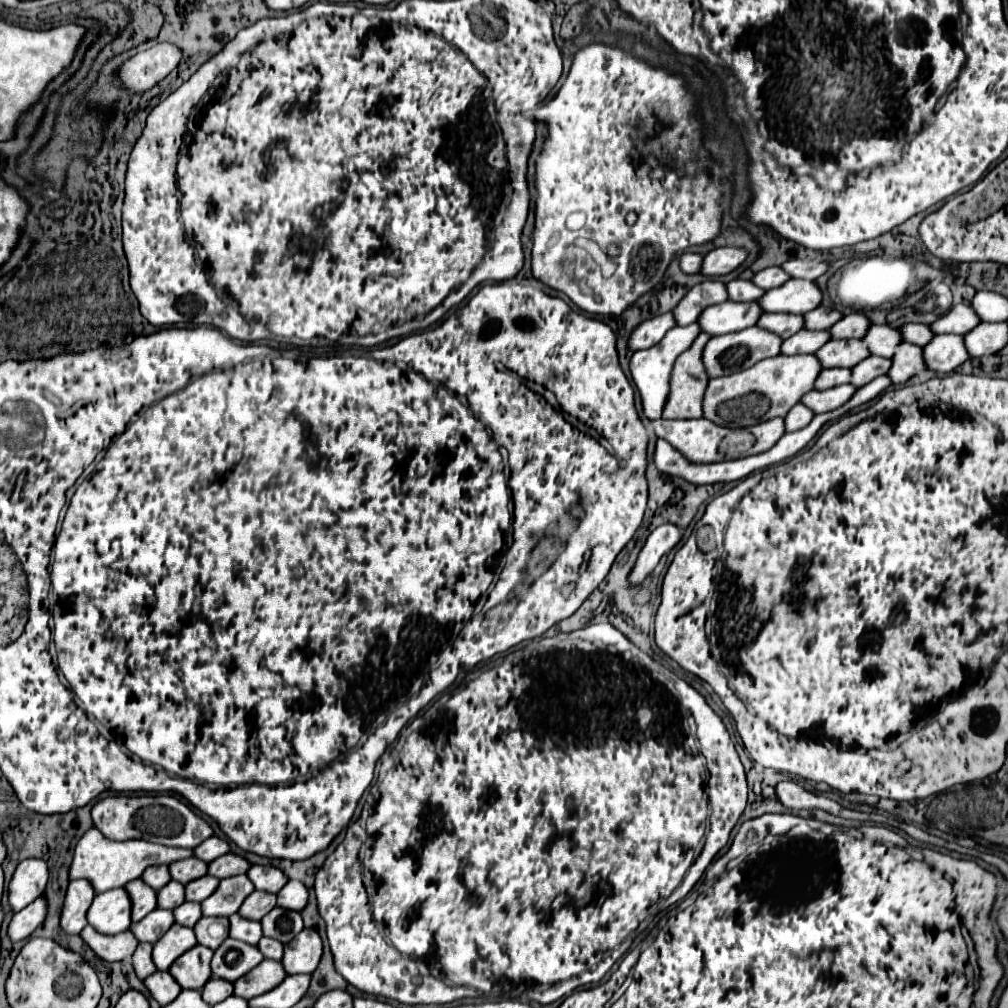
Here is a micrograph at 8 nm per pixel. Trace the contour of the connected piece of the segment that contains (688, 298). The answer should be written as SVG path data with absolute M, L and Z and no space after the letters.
M703 281L699 285L695 285L685 297L683 301L673 309L675 319L679 321L679 325L691 325L699 319L699 315L717 303L723 303L729 299L727 287L721 281Z

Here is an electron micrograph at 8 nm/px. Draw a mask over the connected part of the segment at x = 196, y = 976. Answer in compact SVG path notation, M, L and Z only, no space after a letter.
M195 945L195 949L189 949L171 965L169 973L183 989L203 989L203 985L211 979L211 957L211 949Z

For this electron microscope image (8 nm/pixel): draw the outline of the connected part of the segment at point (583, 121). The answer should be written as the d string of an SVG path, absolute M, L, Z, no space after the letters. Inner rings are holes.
M591 43L587 47L581 47L575 55L573 55L573 65L571 65L571 71L567 75L567 79L563 81L563 85L559 87L559 91L555 93L553 99L541 103L537 109L535 109L535 119L545 123L547 125L547 135L545 135L545 143L541 147L541 153L535 161L535 189L537 189L537 197L535 197L535 229L533 229L533 251L531 251L531 271L533 271L533 277L539 279L541 283L549 285L551 289L557 289L561 293L565 293L579 309L587 311L587 313L595 313L595 315L621 315L625 313L641 295L645 293L651 293L659 287L659 283L663 281L663 275L669 267L669 263L673 261L673 257L681 251L685 251L687 247L693 247L693 245L705 245L709 241L713 241L715 237L721 235L721 194L719 191L719 184L710 175L701 171L698 163L692 160L692 149L697 147L701 143L702 139L702 121L693 118L693 114L696 111L697 97L693 93L689 93L687 89L687 83L683 79L681 73L669 73L665 67L651 67L647 61L619 49L619 47L609 47L609 45L603 45L603 43ZM640 122L640 129L635 135L635 131L631 129L631 123ZM660 125L663 127L672 127L674 130L677 127L678 133L678 148L675 152L675 159L671 161L669 169L671 173L667 173L667 177L663 181L655 181L649 177L649 165L641 163L639 167L635 167L631 161L629 161L629 153L633 149L635 138L639 140L640 144L645 144L648 140L652 140L652 129L660 129ZM681 163L681 179L675 179L673 181L673 173L675 169L679 167ZM629 211L635 211L637 213L637 223L635 225L627 225L625 223L625 217ZM577 237L587 237L587 239L597 239L601 247L605 247L607 243L615 241L621 245L621 257L615 259L615 265L617 265L617 271L613 273L613 277L605 279L601 275L601 269L599 265L595 263L589 263L589 261L579 261L577 259L577 247L571 247L573 241Z

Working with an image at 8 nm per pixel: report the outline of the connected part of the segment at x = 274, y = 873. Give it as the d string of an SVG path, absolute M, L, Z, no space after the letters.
M253 865L247 875L251 877L255 889L267 893L279 893L279 889L283 889L283 885L289 881L287 875L273 865Z

